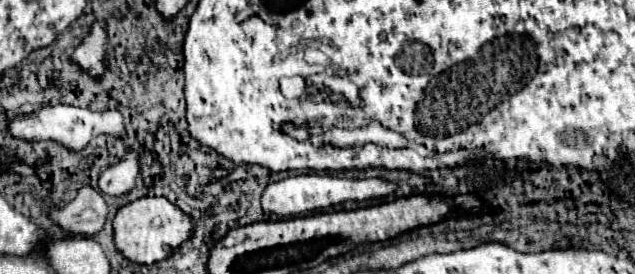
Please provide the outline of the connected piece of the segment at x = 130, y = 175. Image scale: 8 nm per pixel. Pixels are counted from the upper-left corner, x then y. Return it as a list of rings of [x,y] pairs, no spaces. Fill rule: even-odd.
[[[125,155],[123,161],[119,161],[117,165],[107,167],[101,173],[101,177],[97,181],[97,187],[107,195],[115,195],[115,197],[125,195],[133,189],[137,173],[139,173],[137,155]]]

